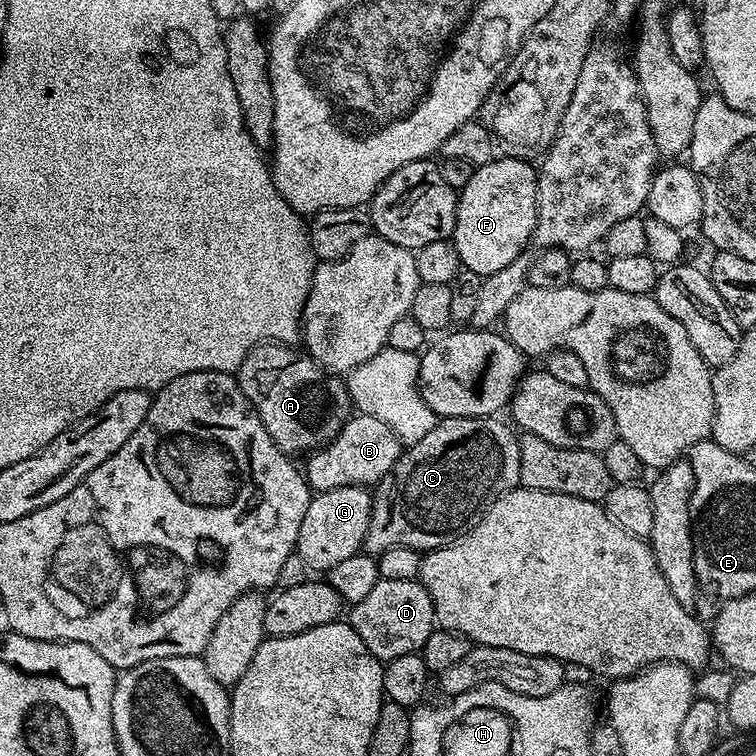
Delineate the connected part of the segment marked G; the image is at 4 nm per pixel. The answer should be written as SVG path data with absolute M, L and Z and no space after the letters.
M338 486L313 495L310 506L306 506L306 518L302 518L302 526L298 526L295 550L313 573L326 574L338 566L338 562L363 549L372 517L372 498L373 493L364 486Z

